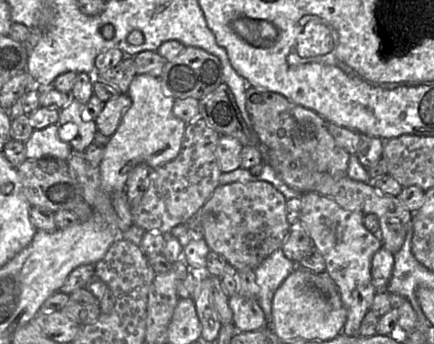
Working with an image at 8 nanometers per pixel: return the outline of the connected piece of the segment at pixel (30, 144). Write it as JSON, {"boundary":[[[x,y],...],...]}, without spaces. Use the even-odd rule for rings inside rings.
{"boundary":[[[57,123],[40,130],[34,130],[25,142],[26,158],[41,159],[46,157],[67,160],[73,152],[71,145],[62,140]]]}

